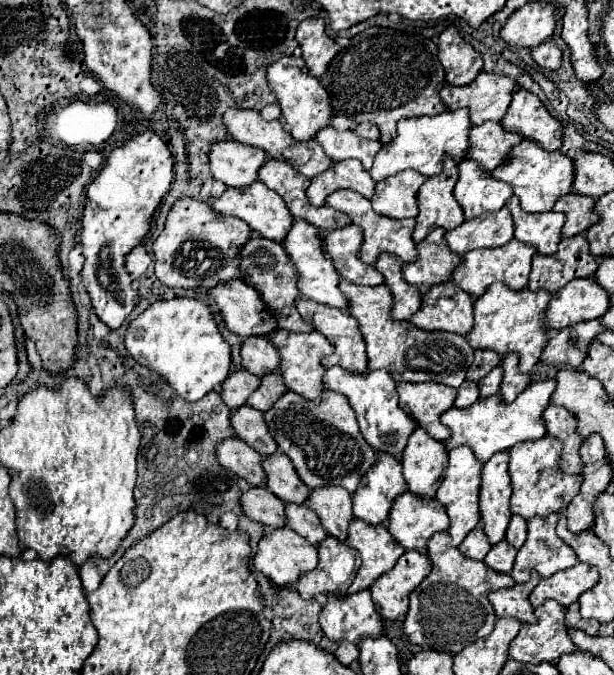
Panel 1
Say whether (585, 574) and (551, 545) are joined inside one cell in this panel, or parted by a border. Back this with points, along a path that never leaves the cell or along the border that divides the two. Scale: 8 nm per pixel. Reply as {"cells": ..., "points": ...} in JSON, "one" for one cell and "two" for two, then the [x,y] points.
{"cells":"two","points":[[542,578],[552,577],[555,573],[573,568],[578,562]]}

